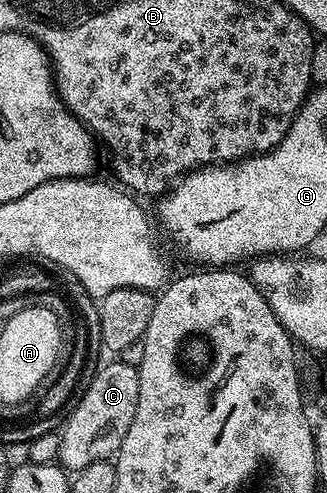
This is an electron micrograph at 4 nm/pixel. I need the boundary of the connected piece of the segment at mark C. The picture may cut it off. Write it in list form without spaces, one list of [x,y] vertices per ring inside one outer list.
[[[113,359],[89,383],[84,395],[60,431],[59,464],[77,473],[92,463],[113,458],[120,449],[138,405],[139,368]]]

